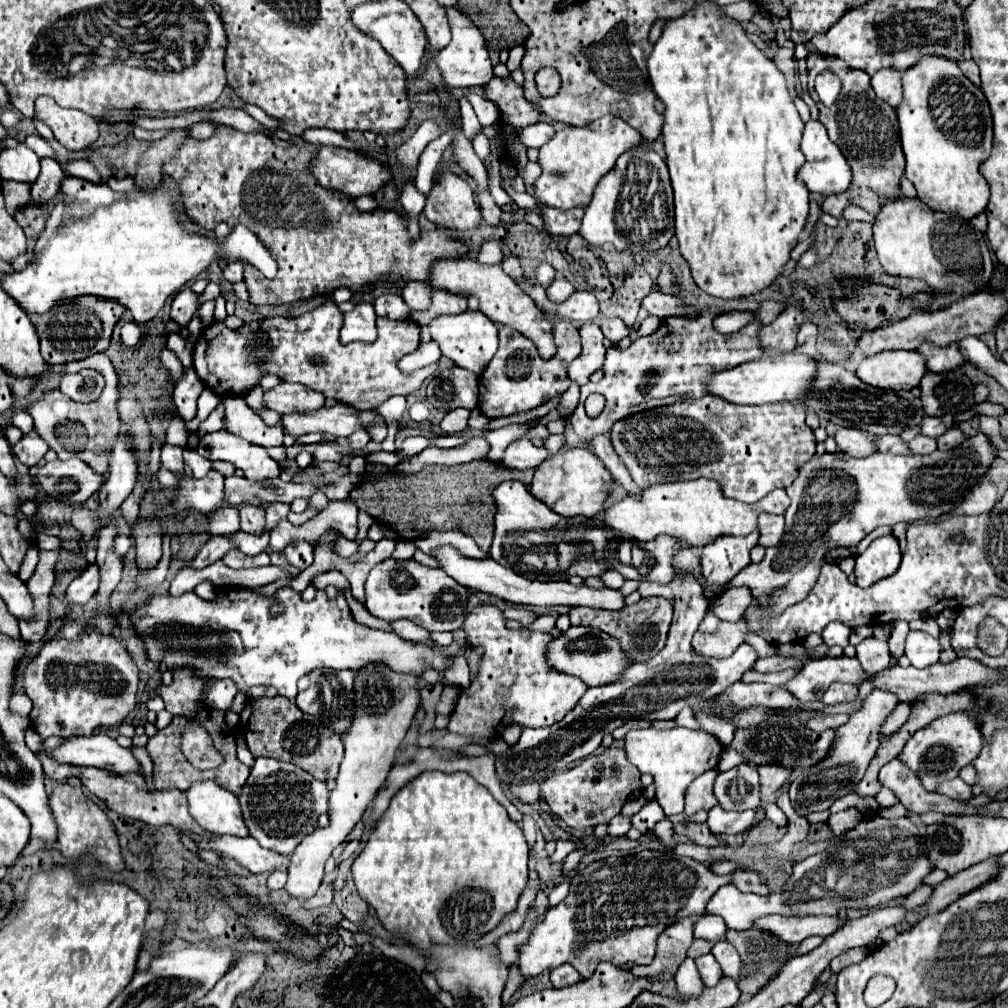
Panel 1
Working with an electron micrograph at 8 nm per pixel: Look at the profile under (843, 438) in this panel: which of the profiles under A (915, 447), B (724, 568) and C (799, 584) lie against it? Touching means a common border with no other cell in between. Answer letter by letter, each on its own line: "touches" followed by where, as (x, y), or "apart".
A: apart
B: apart
C: touches (855, 457)

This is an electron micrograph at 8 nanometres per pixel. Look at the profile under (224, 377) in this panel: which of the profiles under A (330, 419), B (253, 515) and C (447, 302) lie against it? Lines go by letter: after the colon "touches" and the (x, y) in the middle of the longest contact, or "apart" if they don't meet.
A: touches (349, 405)
B: apart
C: touches (413, 322)

